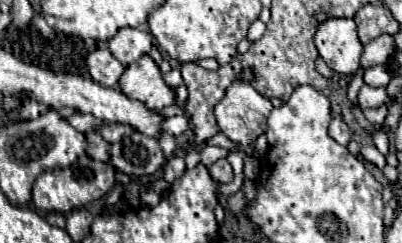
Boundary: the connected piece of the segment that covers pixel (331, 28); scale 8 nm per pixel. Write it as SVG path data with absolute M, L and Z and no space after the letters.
M331 17L317 25L315 47L329 69L341 75L353 75L359 69L359 53L363 45L357 37L355 21L345 17Z

